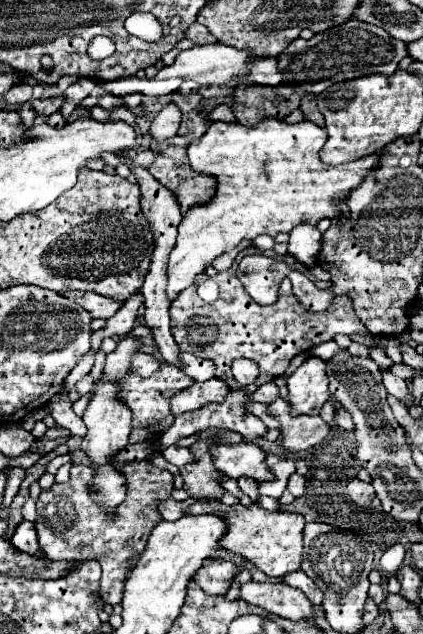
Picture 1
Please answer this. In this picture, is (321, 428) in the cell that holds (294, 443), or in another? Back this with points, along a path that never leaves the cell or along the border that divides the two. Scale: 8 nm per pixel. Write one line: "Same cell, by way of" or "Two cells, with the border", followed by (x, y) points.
Same cell, by way of (308, 440)

